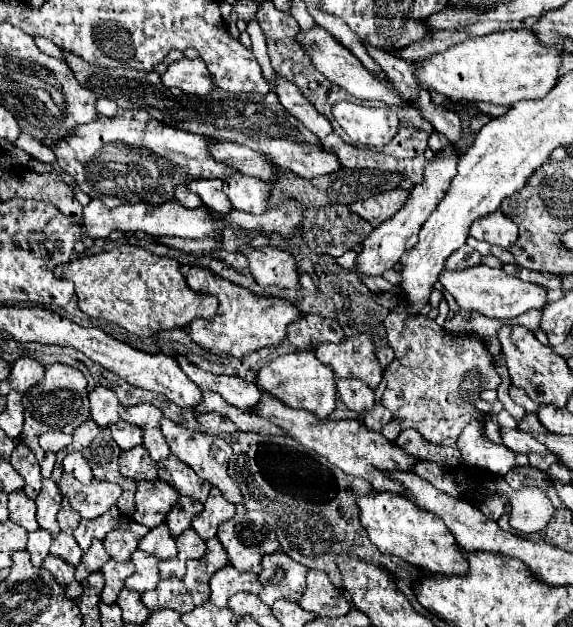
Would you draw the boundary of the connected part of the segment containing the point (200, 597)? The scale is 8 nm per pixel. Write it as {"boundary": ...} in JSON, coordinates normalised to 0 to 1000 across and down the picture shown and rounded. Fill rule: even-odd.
{"boundary":[[[377,856],[363,860],[360,863],[360,885],[349,892],[339,892],[339,895],[325,895],[325,901],[328,901],[328,911],[318,927],[328,939],[328,946],[335,949],[339,965],[353,965],[366,952],[366,936],[363,936],[366,920],[380,907],[387,907],[387,901],[398,901],[394,879],[387,876],[387,869]]]}

